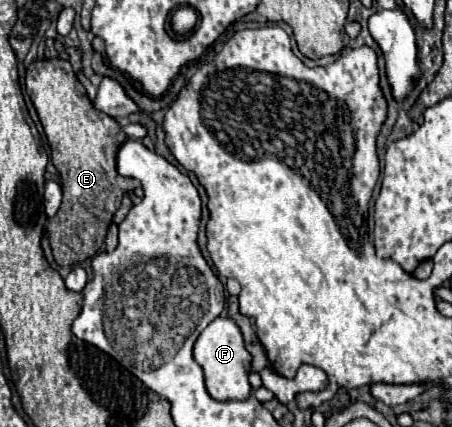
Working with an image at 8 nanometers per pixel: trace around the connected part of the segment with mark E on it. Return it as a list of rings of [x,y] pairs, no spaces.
[[[61,58],[31,62],[25,74],[25,86],[51,144],[51,160],[63,176],[63,204],[57,216],[49,220],[53,258],[57,264],[75,266],[101,250],[123,194],[141,186],[139,180],[125,178],[117,172],[117,152],[129,136],[113,116],[93,106],[71,64]]]

